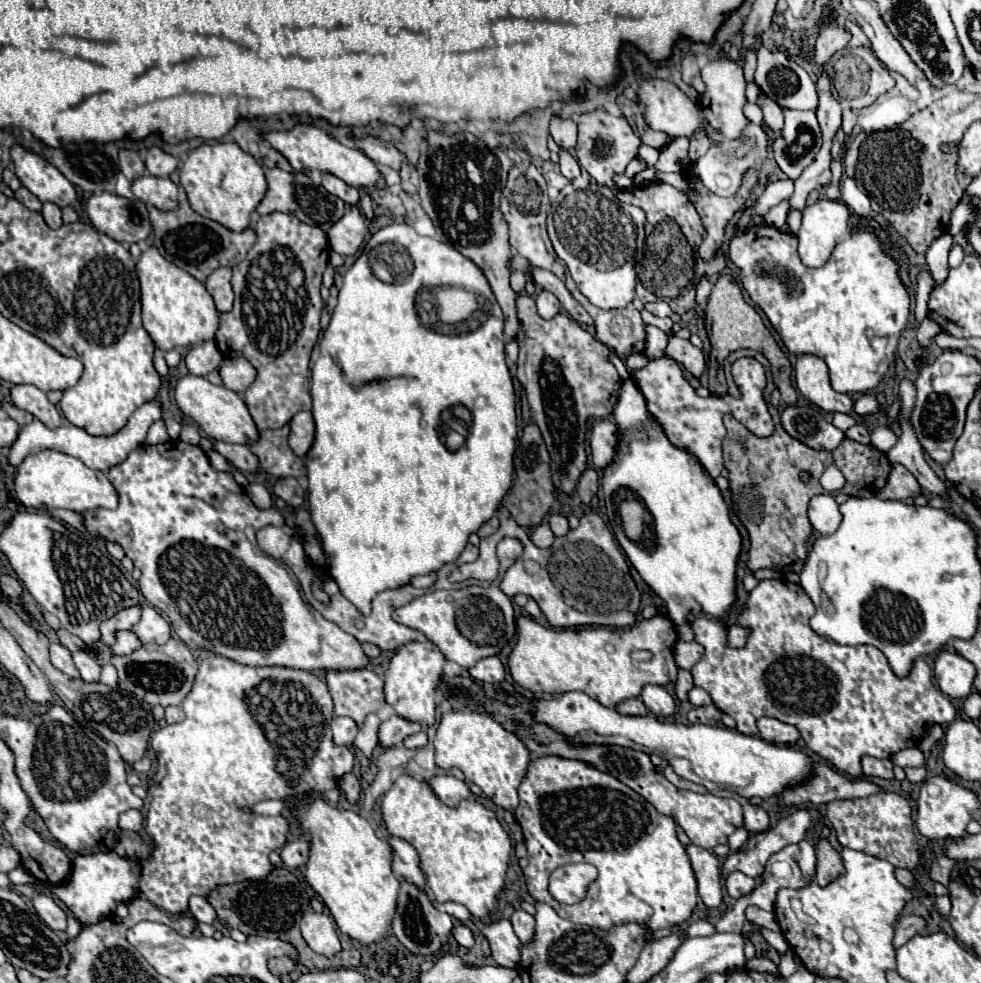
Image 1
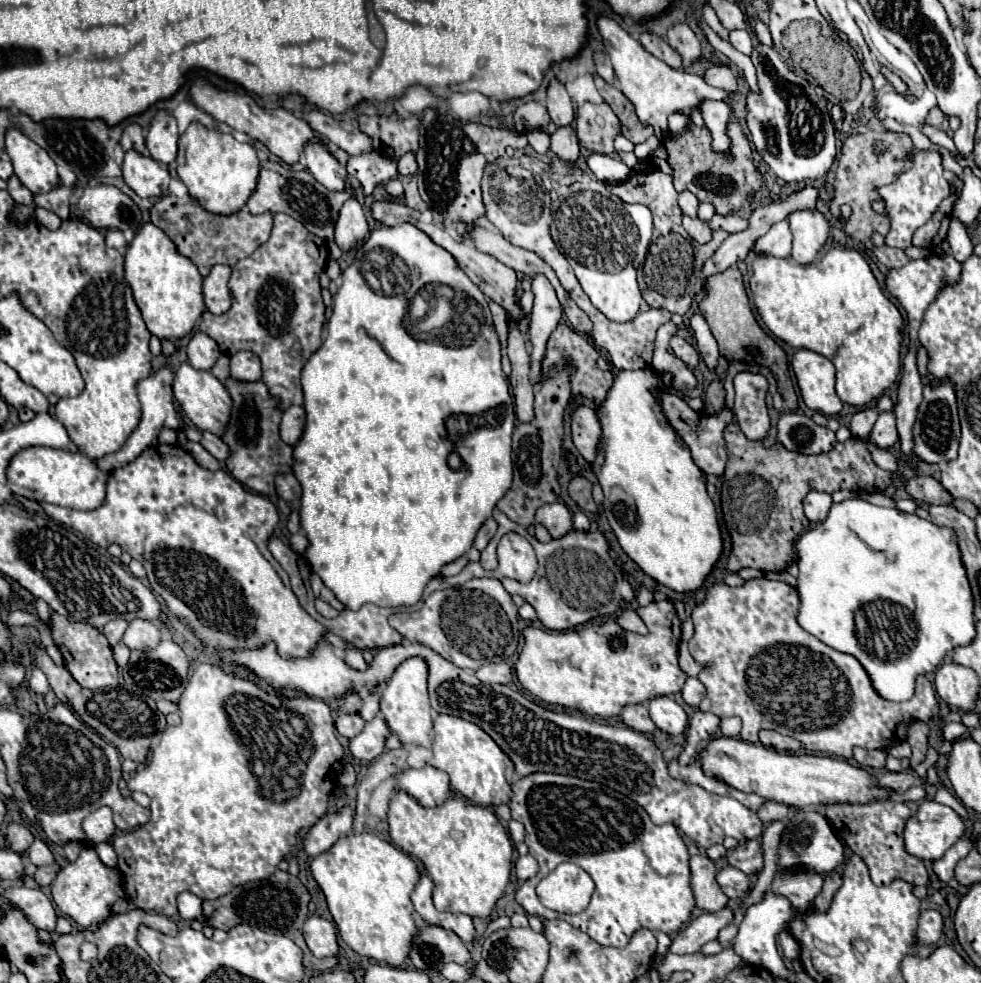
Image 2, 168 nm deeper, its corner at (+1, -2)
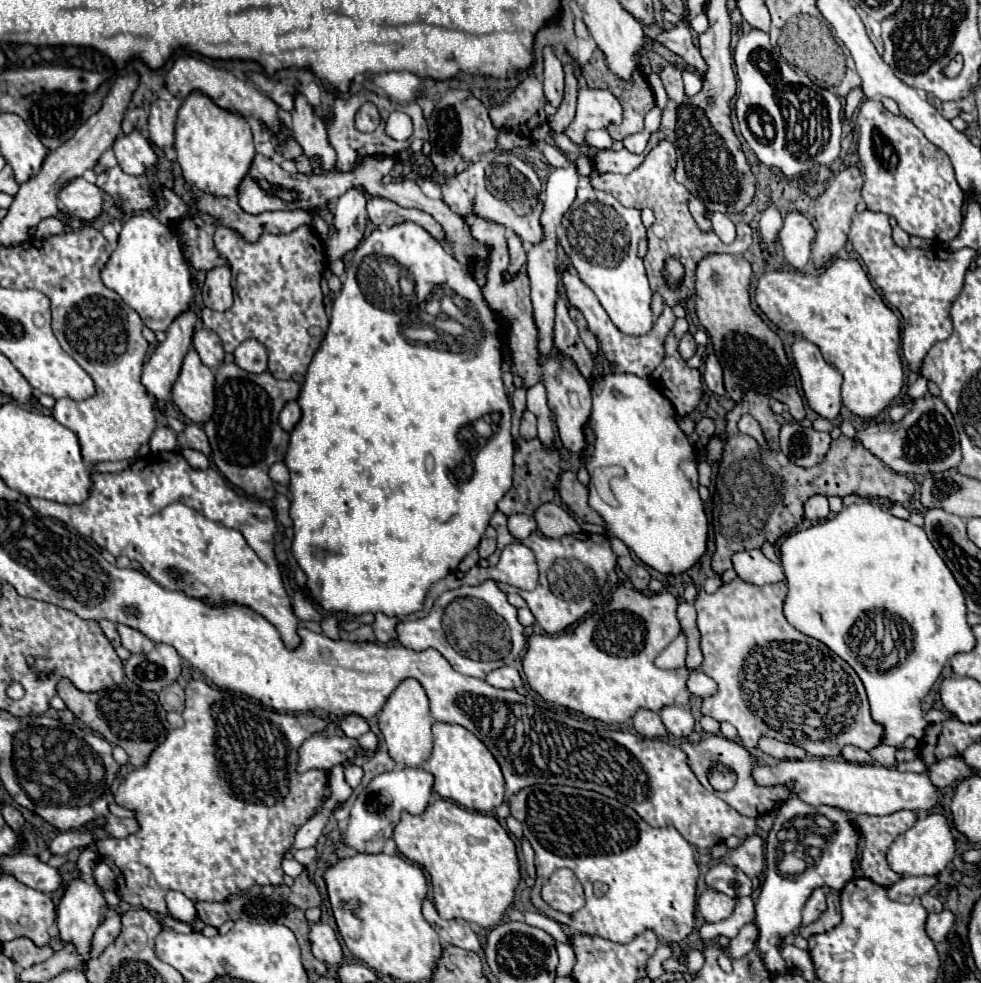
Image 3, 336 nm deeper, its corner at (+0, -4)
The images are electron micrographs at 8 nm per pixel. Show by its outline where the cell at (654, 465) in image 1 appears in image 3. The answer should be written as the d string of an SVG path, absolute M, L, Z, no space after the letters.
M611 374L611 376L603 376L599 380L593 380L591 384L591 394L593 394L593 412L591 412L591 424L593 424L593 430L595 430L595 450L593 450L593 456L589 458L587 462L587 470L593 472L595 468L601 468L601 466L621 466L625 468L625 480L611 480L611 488L615 492L615 498L619 500L619 508L611 508L607 504L603 504L601 500L597 500L595 496L595 502L593 502L593 494L589 498L589 504L591 508L595 508L603 520L607 522L607 532L617 536L619 540L623 540L627 544L627 548L631 552L635 552L635 556L651 566L653 570L661 572L661 574L683 574L687 572L689 568L693 568L699 558L705 554L707 550L707 538L709 538L709 520L707 520L707 514L705 514L705 508L703 508L703 502L699 498L699 474L697 474L697 452L695 448L689 444L689 438L685 436L685 432L677 426L677 418L675 418L675 410L673 410L673 404L651 384L651 380L647 378L639 378L635 374Z

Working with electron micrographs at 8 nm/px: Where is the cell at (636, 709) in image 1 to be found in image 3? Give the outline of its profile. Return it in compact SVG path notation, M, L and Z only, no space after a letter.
M637 710L633 716L633 728L647 738L663 738L667 736L667 730L659 718L657 712L651 710Z

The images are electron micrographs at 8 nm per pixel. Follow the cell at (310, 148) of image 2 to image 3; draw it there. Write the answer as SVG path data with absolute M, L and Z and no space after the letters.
M301 90L295 98L295 110L291 116L293 116L291 130L295 140L303 148L303 154L307 158L317 156L321 170L331 172L335 168L335 154L333 154L333 146L329 146L329 138L325 138L325 124L321 122L319 116L313 114L311 104L301 94Z

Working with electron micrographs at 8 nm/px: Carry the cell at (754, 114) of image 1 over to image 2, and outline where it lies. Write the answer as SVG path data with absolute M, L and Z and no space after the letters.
M598 14L596 28L602 36L604 52L612 62L620 90L634 104L638 118L644 124L654 126L654 132L660 140L662 140L662 134L668 132L668 124L666 124L668 114L678 110L688 110L692 104L698 104L698 100L702 100L704 94L707 95L707 99L727 101L728 93L722 89L712 88L710 84L704 82L702 76L688 74L686 70L674 70L660 58L646 52L646 48L636 38L632 38L614 18Z

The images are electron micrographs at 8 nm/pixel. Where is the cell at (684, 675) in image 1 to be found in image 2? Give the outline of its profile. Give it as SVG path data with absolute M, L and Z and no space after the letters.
M680 642L680 650L678 650L678 660L680 660L680 668L688 674L688 676L698 676L702 672L702 666L690 656L686 642Z

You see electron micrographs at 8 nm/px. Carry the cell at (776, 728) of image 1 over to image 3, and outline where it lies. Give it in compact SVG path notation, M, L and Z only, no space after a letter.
M763 736L759 740L759 748L761 752L765 752L767 756L775 758L775 760L803 760L807 756L807 752L795 744L785 744L785 742L779 742L775 738L767 738Z

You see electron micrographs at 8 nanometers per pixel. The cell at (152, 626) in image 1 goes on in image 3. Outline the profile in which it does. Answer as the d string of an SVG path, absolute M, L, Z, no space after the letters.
M119 624L117 630L119 630L119 636L121 636L123 646L125 646L131 654L147 654L147 652L153 650L153 646L155 646L155 642L151 642L149 638L145 638L145 634L141 634L139 630L133 630L133 628L123 626L123 624Z

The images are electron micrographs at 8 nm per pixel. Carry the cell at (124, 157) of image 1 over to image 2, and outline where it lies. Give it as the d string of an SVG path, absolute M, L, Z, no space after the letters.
M128 124L122 132L122 138L120 138L120 144L124 150L128 148L136 148L138 152L146 152L146 146L144 146L144 132L138 124Z

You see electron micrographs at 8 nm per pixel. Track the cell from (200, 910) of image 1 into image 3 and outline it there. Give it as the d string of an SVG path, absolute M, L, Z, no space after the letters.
M169 892L167 894L167 908L169 908L169 914L179 920L179 922L185 922L185 924L191 924L197 920L197 910L195 910L195 902L189 900L185 894L181 892Z

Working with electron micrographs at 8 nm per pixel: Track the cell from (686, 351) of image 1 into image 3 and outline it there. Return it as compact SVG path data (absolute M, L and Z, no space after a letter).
M689 332L679 340L679 348L677 350L679 350L683 360L689 360L689 358L695 356L695 340L693 340L693 336Z

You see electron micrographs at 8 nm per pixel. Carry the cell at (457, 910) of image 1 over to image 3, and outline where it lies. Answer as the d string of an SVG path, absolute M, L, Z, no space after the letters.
M427 898L423 900L423 918L431 924L431 928L441 936L443 942L459 946L459 948L465 948L465 950L473 950L473 952L477 952L481 948L481 944L479 944L475 932L471 930L469 922L459 920L459 918L443 920L437 914L433 902L427 900Z

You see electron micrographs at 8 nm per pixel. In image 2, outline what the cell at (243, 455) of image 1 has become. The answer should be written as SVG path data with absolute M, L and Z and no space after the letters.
M202 432L202 440L200 444L218 460L218 462L224 462L228 458L228 448L224 448L224 442L212 434L212 432Z

